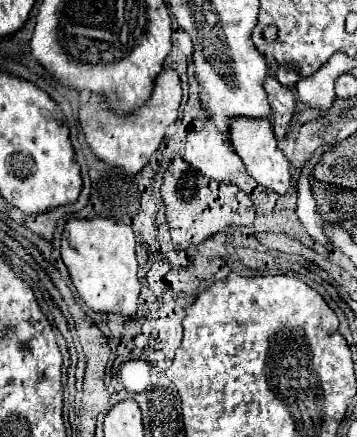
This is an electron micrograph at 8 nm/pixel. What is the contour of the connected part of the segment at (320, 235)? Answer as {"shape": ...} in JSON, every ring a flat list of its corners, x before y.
{"shape":[[314,151,312,157,296,171,298,173,298,209,296,215,300,217,300,221,304,223,306,231,310,237,314,237,316,241,320,241,322,245,328,243,324,231,322,231,322,217,316,211,316,201,312,197,312,189,310,189,310,179,312,179,312,169,318,163,318,159,322,157,322,153]]}

